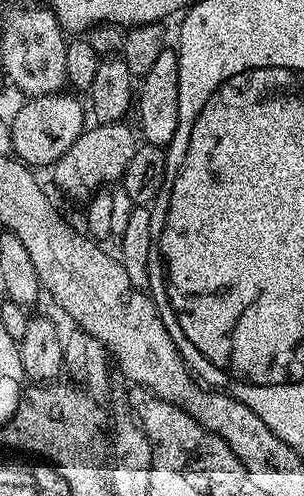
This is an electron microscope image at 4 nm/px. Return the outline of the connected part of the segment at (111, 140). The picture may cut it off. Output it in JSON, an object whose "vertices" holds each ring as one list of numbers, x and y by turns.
{"vertices":[[105,121,84,128,73,145,53,164,60,191,83,203,96,191,118,182,137,148,137,133,132,126,131,129,123,121]]}

